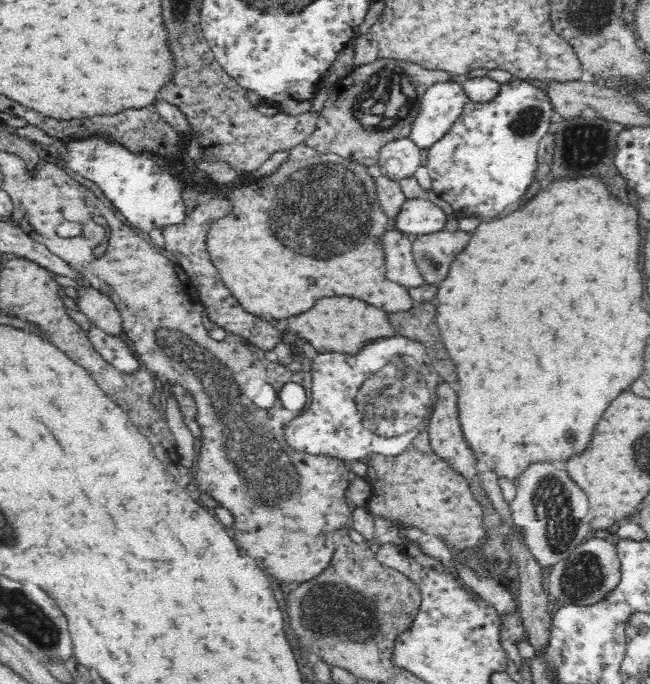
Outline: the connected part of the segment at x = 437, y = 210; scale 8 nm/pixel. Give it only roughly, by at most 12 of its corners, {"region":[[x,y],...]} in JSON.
{"region":[[410,198],[395,218],[409,237],[445,230],[447,211]]}

